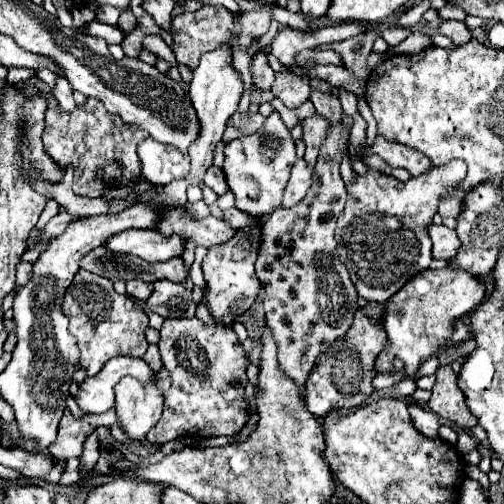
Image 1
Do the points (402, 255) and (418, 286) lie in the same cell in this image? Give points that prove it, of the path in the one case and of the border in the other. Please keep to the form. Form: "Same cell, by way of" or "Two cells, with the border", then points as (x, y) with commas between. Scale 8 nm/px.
Two cells, with the border (386, 304), (389, 299), (393, 298), (393, 295), (397, 294), (397, 291), (400, 291), (405, 286), (405, 283), (409, 282), (409, 279), (429, 268)

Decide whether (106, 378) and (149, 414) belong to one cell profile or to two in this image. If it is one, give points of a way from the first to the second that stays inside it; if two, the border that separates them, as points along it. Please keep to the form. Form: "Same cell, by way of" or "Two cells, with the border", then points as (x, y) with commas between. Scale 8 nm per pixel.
Two cells, with the border (114, 408), (114, 388), (122, 378), (135, 378), (144, 384), (151, 384), (155, 381)

